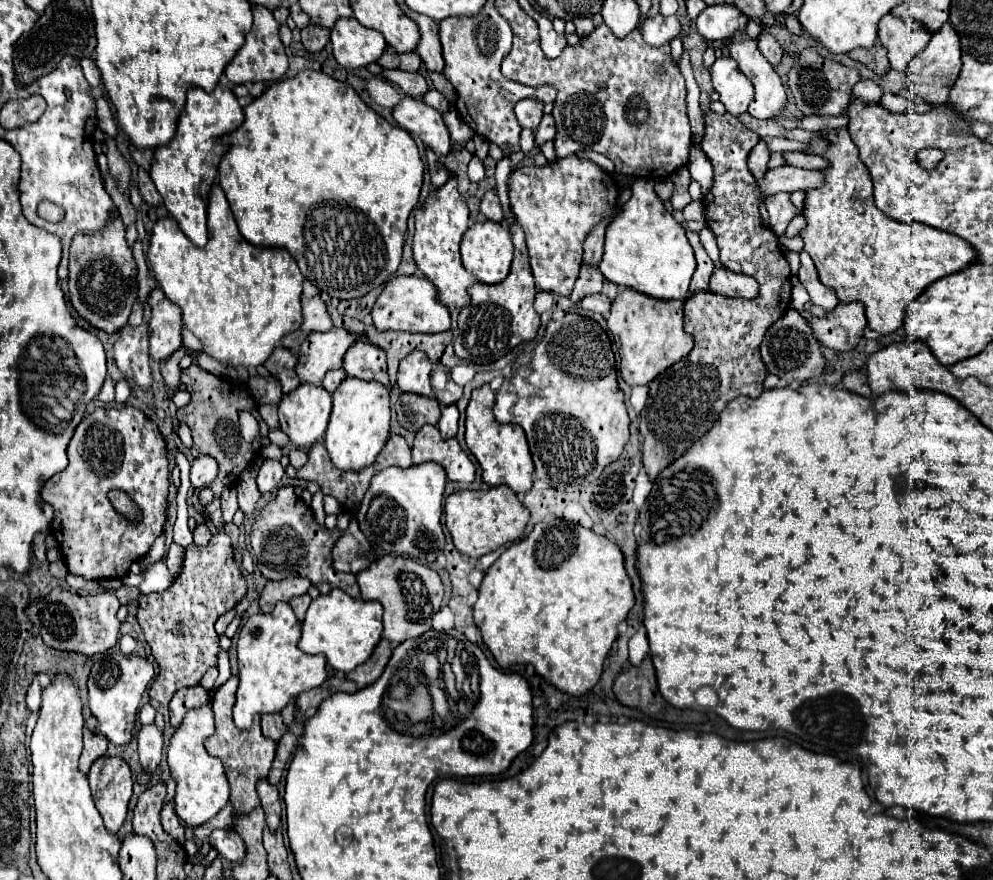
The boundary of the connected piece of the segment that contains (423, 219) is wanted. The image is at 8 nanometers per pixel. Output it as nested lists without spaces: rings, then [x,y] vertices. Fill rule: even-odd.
[[[451,177],[443,187],[429,193],[425,203],[415,213],[415,237],[413,237],[413,257],[417,267],[425,273],[425,279],[433,281],[439,291],[439,303],[445,307],[465,307],[469,303],[467,289],[477,283],[477,279],[461,265],[459,241],[469,227],[469,207],[463,195],[457,191],[457,179]]]

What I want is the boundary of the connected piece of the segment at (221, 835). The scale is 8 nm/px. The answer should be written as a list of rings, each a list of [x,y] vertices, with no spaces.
[[[215,829],[209,837],[211,847],[229,861],[239,861],[245,857],[243,839],[233,829]]]

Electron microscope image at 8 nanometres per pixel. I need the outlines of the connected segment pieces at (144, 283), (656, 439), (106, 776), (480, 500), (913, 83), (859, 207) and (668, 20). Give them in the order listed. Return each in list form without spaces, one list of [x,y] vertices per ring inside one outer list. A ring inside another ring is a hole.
[[[137,239],[135,245],[133,245],[133,257],[135,257],[135,261],[137,261],[138,270],[137,279],[139,285],[137,294],[139,296],[139,301],[141,301],[141,305],[145,305],[147,295],[149,295],[151,289],[157,287],[157,281],[153,279],[153,275],[151,275],[151,271],[149,271],[149,267],[147,267],[147,259],[145,259],[145,255],[143,255],[141,241],[139,241],[139,239]]]
[[[729,113],[705,115],[701,147],[715,173],[709,191],[713,199],[703,199],[705,223],[717,239],[723,265],[729,271],[751,275],[759,283],[759,295],[755,299],[741,299],[698,292],[685,301],[683,329],[693,335],[695,345],[683,361],[651,381],[649,399],[641,411],[639,429],[645,437],[643,465],[653,481],[671,461],[681,457],[693,441],[701,439],[713,427],[715,419],[731,399],[739,395],[759,397],[763,393],[767,369],[761,361],[759,345],[765,331],[789,309],[791,273],[789,263],[779,249],[777,235],[761,223],[757,181],[747,169],[749,151],[759,139],[761,137],[755,131],[747,129]]]
[[[105,755],[91,765],[87,779],[105,829],[117,833],[127,817],[127,803],[133,789],[129,765],[121,757]]]
[[[491,487],[479,491],[457,491],[445,501],[445,525],[453,539],[453,545],[459,553],[479,559],[485,553],[491,553],[507,543],[513,543],[523,537],[523,531],[529,521],[529,511],[517,501],[517,495],[505,487]]]
[[[947,23],[947,25],[943,25],[943,29],[933,33],[933,37],[929,39],[923,53],[913,57],[911,65],[905,71],[907,87],[921,99],[927,99],[929,105],[935,105],[935,107],[945,105],[947,97],[949,97],[949,89],[953,87],[953,83],[959,77],[959,69],[961,69],[961,41],[959,41],[959,35],[955,33],[955,29]]]
[[[825,129],[823,137],[815,137],[809,143],[811,153],[825,157],[831,165],[823,171],[825,185],[821,189],[807,191],[803,215],[807,219],[807,227],[801,231],[805,241],[805,251],[811,255],[823,285],[835,291],[841,303],[859,301],[865,305],[865,315],[869,321],[869,329],[877,335],[889,335],[897,331],[903,323],[907,305],[919,297],[931,283],[951,273],[959,273],[967,269],[977,259],[975,249],[963,241],[961,237],[927,227],[923,223],[899,223],[883,215],[873,201],[873,183],[867,167],[859,161],[859,151],[849,137],[847,129]]]
[[[655,15],[651,19],[643,21],[641,33],[645,37],[645,41],[649,45],[667,45],[671,43],[675,37],[679,37],[681,33],[681,23],[677,21],[677,17],[663,17],[663,15]]]

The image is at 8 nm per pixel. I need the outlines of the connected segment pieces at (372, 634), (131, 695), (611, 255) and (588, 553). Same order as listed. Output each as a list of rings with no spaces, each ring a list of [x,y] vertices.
[[[333,589],[327,595],[319,595],[311,601],[305,621],[303,621],[303,635],[299,641],[299,649],[309,655],[325,655],[327,663],[343,673],[353,671],[357,665],[365,663],[373,649],[377,647],[383,623],[381,623],[383,607],[379,601],[363,601],[349,597],[343,589]]]
[[[105,653],[101,655],[91,669],[89,675],[89,707],[97,719],[95,731],[105,735],[115,745],[127,745],[131,741],[137,709],[141,705],[145,689],[153,681],[153,665],[137,655],[121,655],[121,653]]]
[[[635,179],[631,191],[631,199],[613,217],[607,229],[605,253],[599,263],[599,271],[607,281],[645,293],[647,297],[685,299],[697,267],[693,247],[685,237],[685,229],[673,219],[671,213],[665,211],[661,199],[653,191],[651,181]]]
[[[567,521],[551,525],[539,523],[525,539],[509,545],[485,573],[479,587],[479,599],[473,607],[475,625],[499,667],[509,669],[519,663],[533,665],[549,685],[563,693],[579,697],[591,691],[603,673],[603,663],[613,641],[617,639],[617,625],[627,619],[627,613],[635,603],[623,563],[623,553],[613,541]]]

